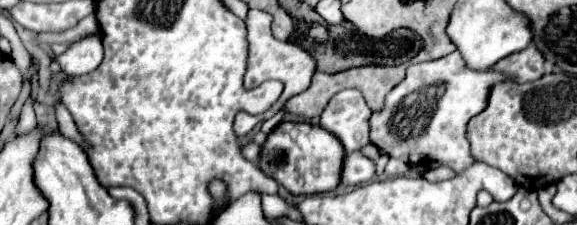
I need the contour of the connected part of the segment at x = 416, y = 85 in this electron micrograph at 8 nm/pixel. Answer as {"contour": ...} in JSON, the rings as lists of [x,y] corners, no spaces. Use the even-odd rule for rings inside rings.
{"contour":[[[454,51],[446,57],[440,57],[436,61],[416,63],[408,69],[406,79],[392,89],[392,93],[386,95],[384,109],[380,113],[372,113],[370,117],[370,141],[382,149],[386,155],[402,159],[406,163],[424,163],[424,161],[442,161],[446,167],[454,169],[456,173],[466,169],[474,163],[470,155],[470,145],[466,139],[466,125],[476,113],[484,111],[484,105],[488,105],[488,91],[492,91],[492,85],[510,81],[510,77],[504,77],[504,73],[496,73],[494,69],[474,71],[468,69],[464,63],[464,57]]]}

